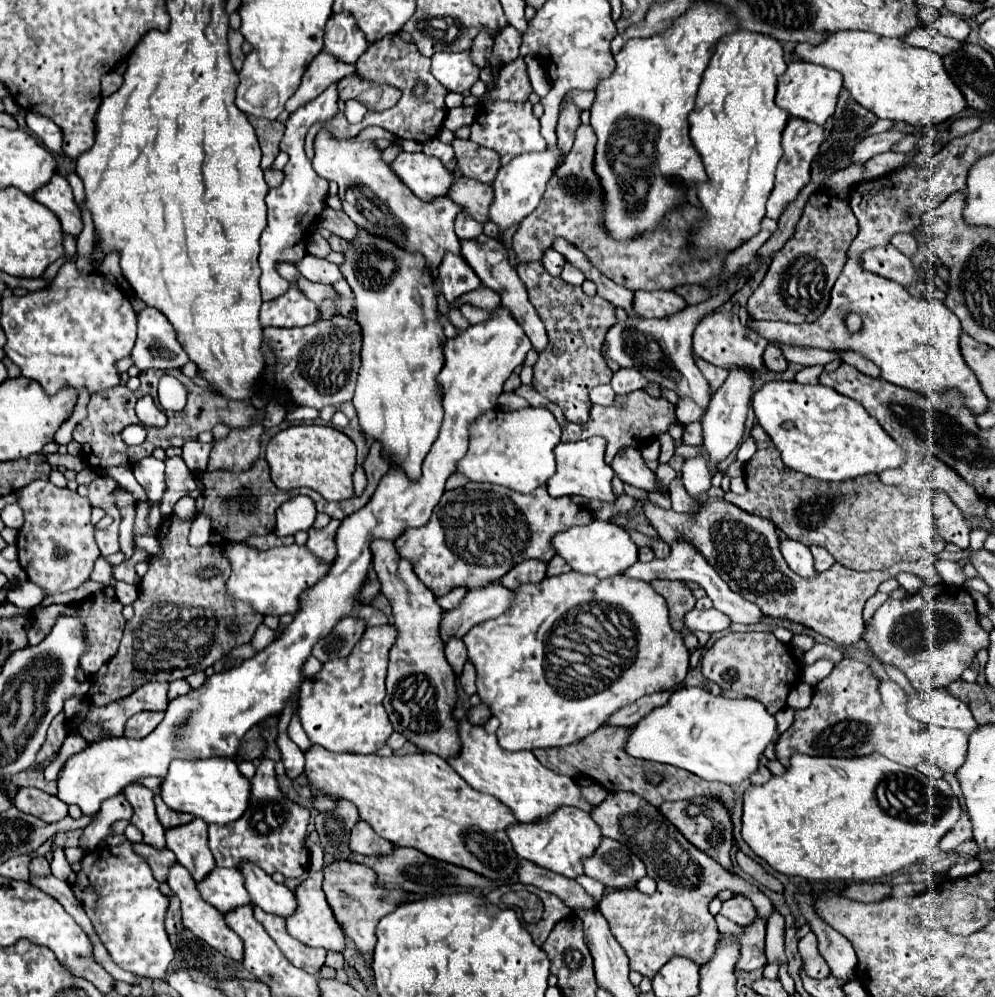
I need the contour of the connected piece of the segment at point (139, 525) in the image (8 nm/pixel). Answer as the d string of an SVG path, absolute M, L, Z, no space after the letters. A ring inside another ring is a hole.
M140 502L136 508L136 524L134 524L134 534L144 534L150 532L150 526L146 524L146 512L148 512L148 504Z

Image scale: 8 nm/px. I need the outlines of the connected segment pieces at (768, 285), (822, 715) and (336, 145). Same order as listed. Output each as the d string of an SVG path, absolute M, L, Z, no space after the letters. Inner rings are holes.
M816 192L808 198L794 236L778 250L762 284L748 298L748 316L754 320L812 322L830 302L830 290L846 264L846 250L858 234L858 222L836 194Z
M844 656L839 663L834 665L828 680L830 680L830 684L822 684L822 688L818 688L818 686L814 688L812 704L806 710L804 708L796 710L794 724L776 742L778 762L784 764L784 768L788 768L790 756L796 752L810 754L810 756L846 756L846 758L880 752L886 758L900 762L900 750L894 746L896 724L892 722L892 716L888 718L888 714L886 714L886 708L884 708L880 694L878 694L878 678L872 674L872 670L861 661Z
M326 130L316 136L316 156L312 166L318 176L326 180L336 180L342 200L342 210L354 220L354 224L378 238L388 238L396 242L402 250L412 254L422 254L426 258L426 268L432 272L440 266L446 252L460 254L460 238L454 234L454 218L460 208L450 198L436 198L436 202L424 202L416 198L388 168L386 162L358 156L380 156L374 142L336 142Z

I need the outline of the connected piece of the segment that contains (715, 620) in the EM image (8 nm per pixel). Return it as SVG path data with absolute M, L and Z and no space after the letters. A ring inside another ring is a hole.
M690 610L684 616L684 628L688 632L718 632L730 628L730 618L718 610Z

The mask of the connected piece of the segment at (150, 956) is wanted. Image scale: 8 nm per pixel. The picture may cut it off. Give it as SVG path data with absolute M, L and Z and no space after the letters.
M124 842L122 846L116 846L116 848L110 848L110 846L98 848L98 850L86 854L80 864L82 864L82 870L78 872L78 878L72 884L72 890L78 896L78 900L82 902L88 918L92 920L96 934L104 942L112 960L122 970L128 970L136 976L164 978L166 968L168 968L168 964L172 962L172 956L174 956L168 934L164 930L164 914L166 914L166 908L168 908L168 898L160 892L158 880L152 876L148 864L136 852L132 852L130 842Z

